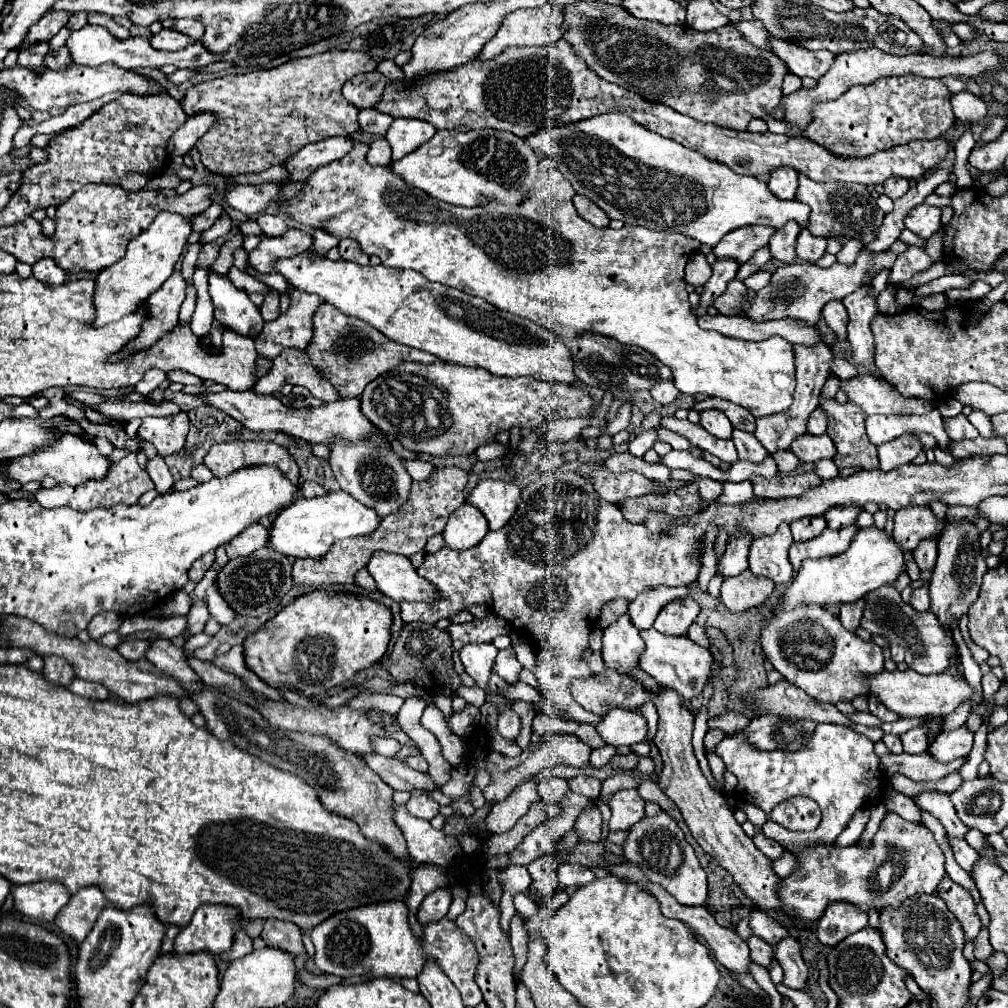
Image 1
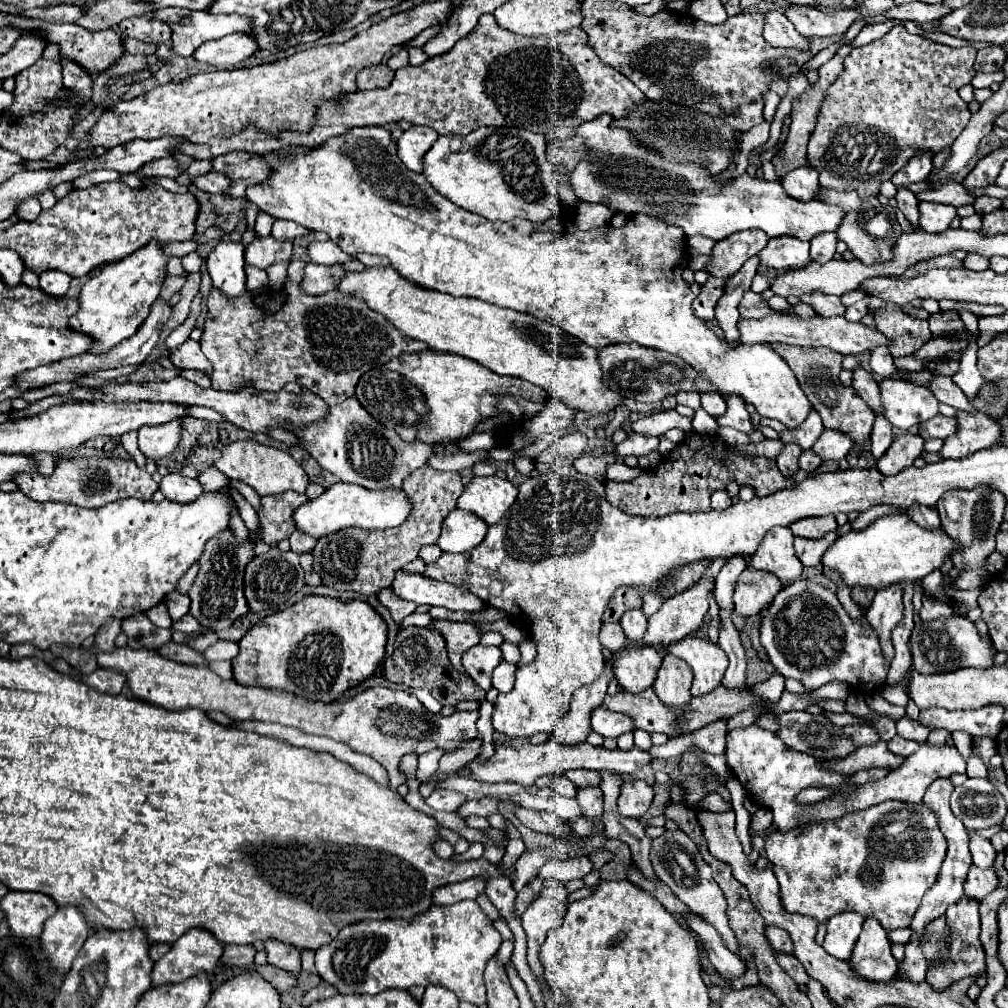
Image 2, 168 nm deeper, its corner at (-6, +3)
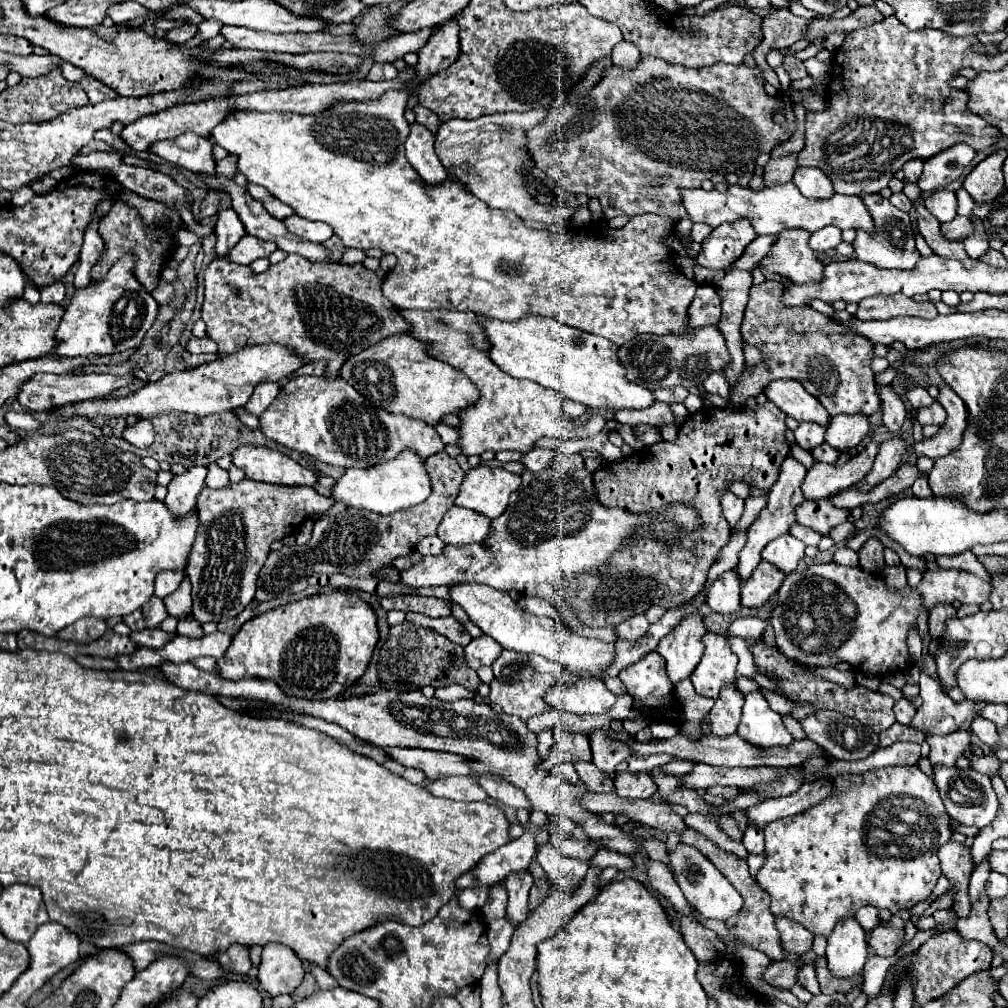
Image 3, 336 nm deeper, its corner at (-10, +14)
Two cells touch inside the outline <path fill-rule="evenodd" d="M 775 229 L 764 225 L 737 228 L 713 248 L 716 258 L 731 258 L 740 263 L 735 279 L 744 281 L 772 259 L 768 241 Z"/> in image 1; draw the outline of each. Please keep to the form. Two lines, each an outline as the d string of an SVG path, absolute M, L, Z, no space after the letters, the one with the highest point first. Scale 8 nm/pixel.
M764 225L737 228L724 236L713 248L716 258L731 258L743 264L752 258L759 248L767 247L775 229Z
M767 247L759 248L755 254L753 254L750 260L740 264L738 268L738 273L735 276L735 279L744 281L750 274L760 270L761 266L765 265L769 260L772 259L770 249Z

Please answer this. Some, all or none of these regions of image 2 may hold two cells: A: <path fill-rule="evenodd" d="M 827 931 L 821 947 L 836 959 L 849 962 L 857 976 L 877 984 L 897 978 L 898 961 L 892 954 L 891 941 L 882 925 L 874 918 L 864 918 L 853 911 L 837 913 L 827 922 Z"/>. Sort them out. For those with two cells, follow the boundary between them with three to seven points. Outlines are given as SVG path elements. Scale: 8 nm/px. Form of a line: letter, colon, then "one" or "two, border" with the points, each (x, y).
A: two, border (864, 918), (856, 940), (849, 961)

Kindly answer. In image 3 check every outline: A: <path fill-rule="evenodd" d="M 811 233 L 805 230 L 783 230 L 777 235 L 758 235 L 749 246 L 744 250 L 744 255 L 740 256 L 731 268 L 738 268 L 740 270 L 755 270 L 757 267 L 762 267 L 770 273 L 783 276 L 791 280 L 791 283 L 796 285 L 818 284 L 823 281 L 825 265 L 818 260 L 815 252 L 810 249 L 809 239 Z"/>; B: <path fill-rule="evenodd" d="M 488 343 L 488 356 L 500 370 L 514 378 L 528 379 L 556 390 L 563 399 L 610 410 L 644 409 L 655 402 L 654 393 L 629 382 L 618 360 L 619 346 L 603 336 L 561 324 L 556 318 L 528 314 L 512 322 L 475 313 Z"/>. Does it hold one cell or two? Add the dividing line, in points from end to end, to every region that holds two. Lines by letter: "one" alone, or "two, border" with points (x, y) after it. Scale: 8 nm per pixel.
A: two, border (777, 235), (777, 240), (770, 248), (770, 251), (759, 262), (759, 266)
B: one

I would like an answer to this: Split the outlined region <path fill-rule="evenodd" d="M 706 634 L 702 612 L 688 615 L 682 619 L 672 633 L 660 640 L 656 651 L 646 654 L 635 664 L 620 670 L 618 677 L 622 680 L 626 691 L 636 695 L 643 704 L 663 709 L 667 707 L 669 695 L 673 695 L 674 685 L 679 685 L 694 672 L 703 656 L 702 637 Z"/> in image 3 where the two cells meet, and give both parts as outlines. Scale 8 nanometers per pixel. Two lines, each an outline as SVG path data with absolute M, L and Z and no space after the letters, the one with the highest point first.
M702 612L682 619L672 633L660 640L656 651L665 660L669 681L679 685L694 672L703 656L702 637L706 634Z
M655 651L620 670L618 677L628 693L656 709L667 707L669 695L673 695L674 685L667 676L665 660Z

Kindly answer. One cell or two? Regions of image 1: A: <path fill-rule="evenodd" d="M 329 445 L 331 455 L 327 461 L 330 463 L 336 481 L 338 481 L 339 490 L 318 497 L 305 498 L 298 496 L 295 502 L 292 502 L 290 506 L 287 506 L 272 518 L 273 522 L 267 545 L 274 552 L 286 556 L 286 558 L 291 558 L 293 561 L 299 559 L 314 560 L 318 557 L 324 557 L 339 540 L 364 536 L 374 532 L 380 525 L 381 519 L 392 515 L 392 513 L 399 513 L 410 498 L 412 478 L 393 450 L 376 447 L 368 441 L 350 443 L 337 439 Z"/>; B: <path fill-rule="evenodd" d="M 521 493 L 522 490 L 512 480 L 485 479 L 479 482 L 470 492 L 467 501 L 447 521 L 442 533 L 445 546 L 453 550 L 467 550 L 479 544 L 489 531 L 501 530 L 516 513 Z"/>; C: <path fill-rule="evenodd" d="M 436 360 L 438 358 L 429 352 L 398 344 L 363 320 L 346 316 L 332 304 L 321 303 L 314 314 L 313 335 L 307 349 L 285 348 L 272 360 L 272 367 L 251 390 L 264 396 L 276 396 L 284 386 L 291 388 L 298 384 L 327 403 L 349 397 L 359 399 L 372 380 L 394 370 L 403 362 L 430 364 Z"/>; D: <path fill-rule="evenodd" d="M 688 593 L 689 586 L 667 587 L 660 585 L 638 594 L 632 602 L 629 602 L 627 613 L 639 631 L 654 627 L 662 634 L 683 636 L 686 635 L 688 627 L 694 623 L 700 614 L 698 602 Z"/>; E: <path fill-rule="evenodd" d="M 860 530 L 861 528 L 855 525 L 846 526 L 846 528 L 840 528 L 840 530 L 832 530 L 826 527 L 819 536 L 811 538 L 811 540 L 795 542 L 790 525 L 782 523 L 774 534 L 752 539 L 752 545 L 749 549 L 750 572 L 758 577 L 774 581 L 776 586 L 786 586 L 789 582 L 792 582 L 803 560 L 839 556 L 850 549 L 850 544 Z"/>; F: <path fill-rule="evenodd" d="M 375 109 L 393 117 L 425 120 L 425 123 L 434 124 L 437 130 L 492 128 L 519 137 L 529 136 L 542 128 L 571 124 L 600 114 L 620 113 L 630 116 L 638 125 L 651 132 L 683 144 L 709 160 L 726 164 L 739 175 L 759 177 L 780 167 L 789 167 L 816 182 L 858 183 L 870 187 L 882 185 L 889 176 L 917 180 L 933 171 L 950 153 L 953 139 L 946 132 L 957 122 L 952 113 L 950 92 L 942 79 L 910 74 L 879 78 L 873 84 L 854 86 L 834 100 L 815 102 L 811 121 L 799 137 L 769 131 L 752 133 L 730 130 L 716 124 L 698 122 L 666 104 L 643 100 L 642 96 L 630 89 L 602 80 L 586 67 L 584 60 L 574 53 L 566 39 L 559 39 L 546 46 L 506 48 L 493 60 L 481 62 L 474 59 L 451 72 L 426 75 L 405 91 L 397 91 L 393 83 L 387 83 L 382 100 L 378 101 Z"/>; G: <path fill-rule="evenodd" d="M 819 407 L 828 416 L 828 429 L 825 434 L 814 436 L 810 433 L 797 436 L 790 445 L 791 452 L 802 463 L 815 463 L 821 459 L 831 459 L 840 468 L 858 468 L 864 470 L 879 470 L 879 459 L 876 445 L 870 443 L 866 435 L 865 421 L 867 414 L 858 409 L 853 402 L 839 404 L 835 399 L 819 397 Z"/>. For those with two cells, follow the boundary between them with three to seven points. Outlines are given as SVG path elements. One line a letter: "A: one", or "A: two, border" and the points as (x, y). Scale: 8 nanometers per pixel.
A: two, border (339, 489), (349, 493), (367, 507), (371, 507), (380, 519)
B: two, border (467, 501), (484, 516), (489, 530)
C: two, border (307, 349), (309, 358), (345, 398)
D: two, border (688, 596), (672, 599), (654, 618), (653, 626)
E: two, border (794, 540), (788, 549), (788, 561), (795, 571)
F: two, border (802, 134), (835, 154), (853, 156), (870, 155), (894, 145), (934, 139), (945, 134)
G: two, border (825, 434), (831, 439), (836, 450), (832, 458)

